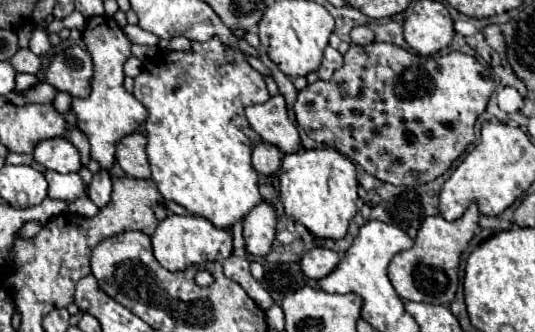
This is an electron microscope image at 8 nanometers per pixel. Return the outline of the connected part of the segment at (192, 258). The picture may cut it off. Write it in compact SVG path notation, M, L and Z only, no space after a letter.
M168 214L152 236L152 248L156 260L170 272L186 270L188 266L202 262L224 262L232 254L232 236L226 230L216 228L212 222L200 216Z

